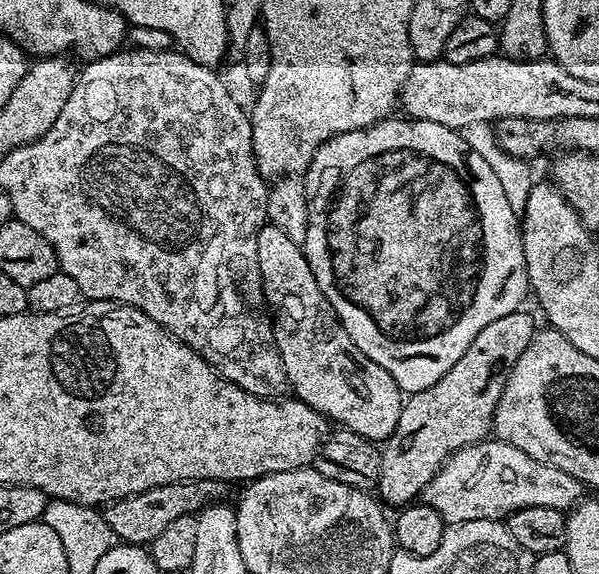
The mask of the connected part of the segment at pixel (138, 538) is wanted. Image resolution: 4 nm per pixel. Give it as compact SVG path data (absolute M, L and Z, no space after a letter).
M188 479L182 483L159 485L155 489L147 489L147 493L132 495L130 499L117 499L104 508L103 514L121 543L149 545L152 544L155 537L159 537L159 533L163 533L163 529L167 529L167 525L171 525L171 521L175 521L175 517L196 515L198 511L202 511L209 504L222 502L226 498L225 487L227 487L227 483L224 479Z

